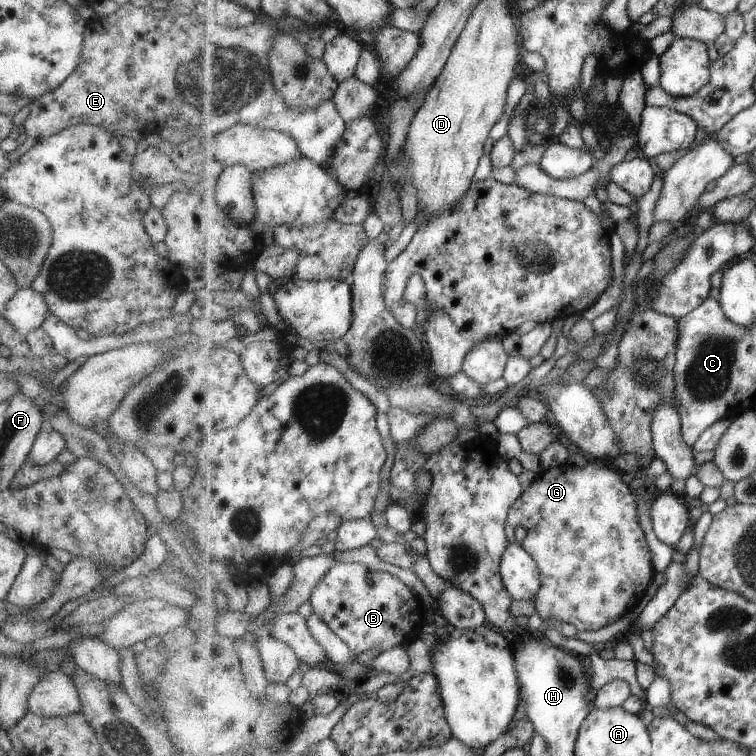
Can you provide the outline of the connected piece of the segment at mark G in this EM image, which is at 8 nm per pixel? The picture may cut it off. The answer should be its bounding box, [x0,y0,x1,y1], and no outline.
[507,460,656,630]

